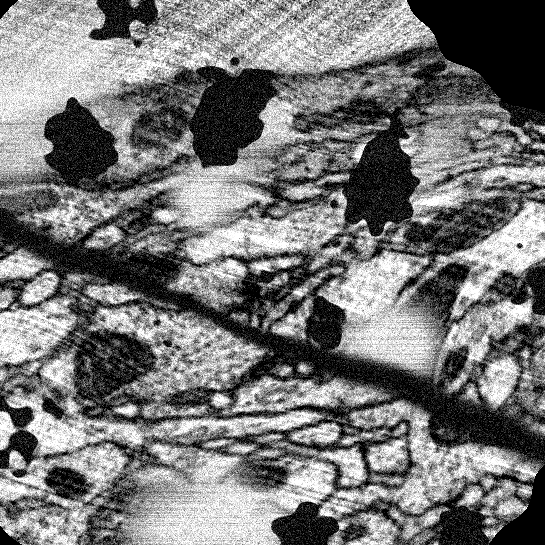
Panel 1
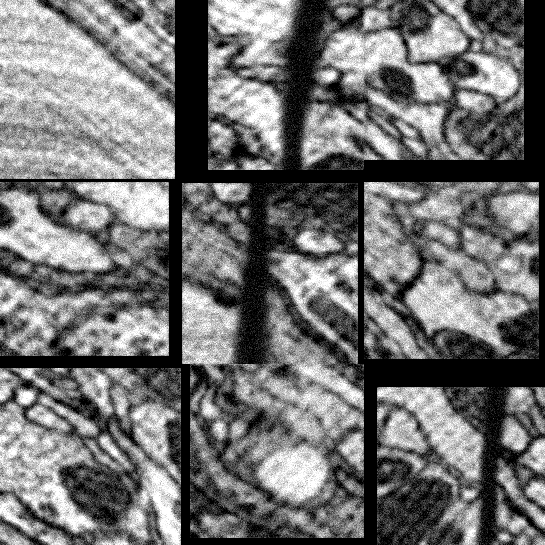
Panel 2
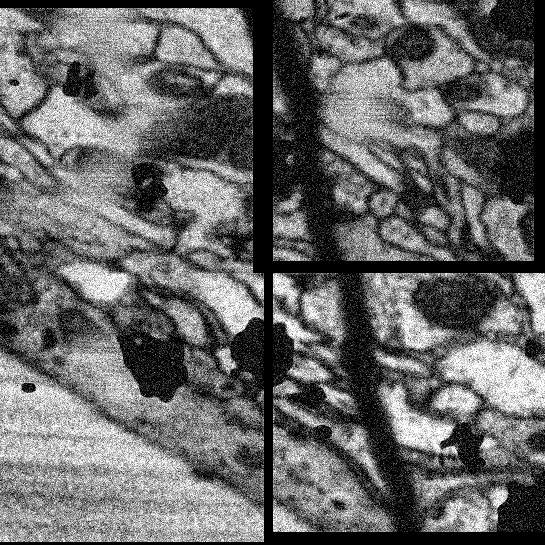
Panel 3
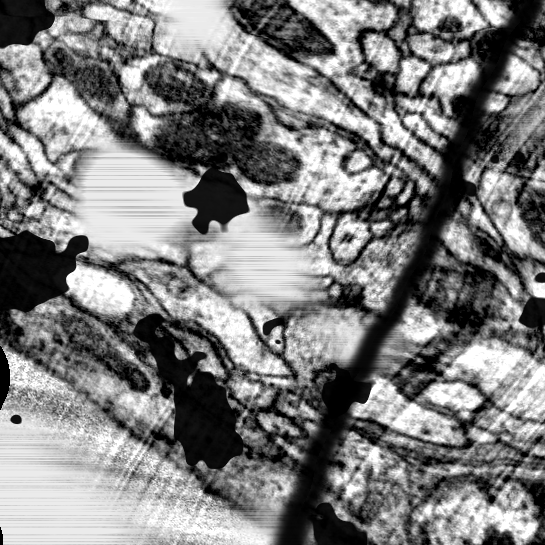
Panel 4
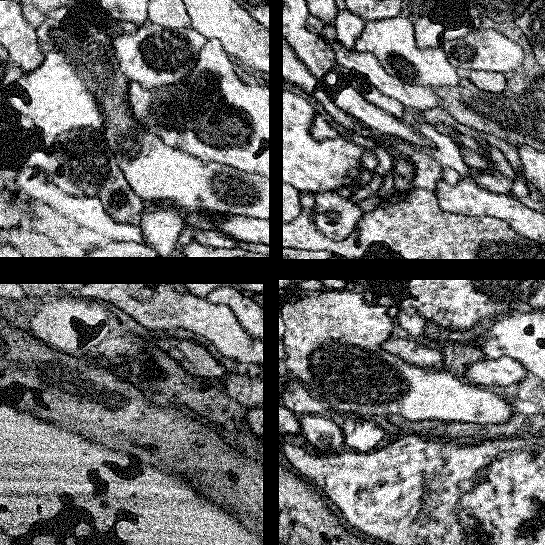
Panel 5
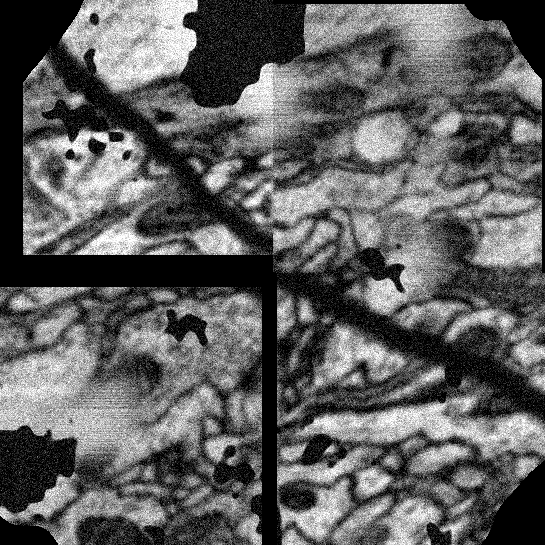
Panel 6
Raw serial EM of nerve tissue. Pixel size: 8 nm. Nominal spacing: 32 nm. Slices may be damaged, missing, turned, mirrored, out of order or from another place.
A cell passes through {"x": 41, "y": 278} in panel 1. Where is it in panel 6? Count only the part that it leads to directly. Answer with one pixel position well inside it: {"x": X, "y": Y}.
{"x": 47, "y": 329}

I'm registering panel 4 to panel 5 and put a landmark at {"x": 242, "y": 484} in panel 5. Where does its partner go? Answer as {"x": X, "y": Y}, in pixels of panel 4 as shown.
{"x": 259, "y": 481}

